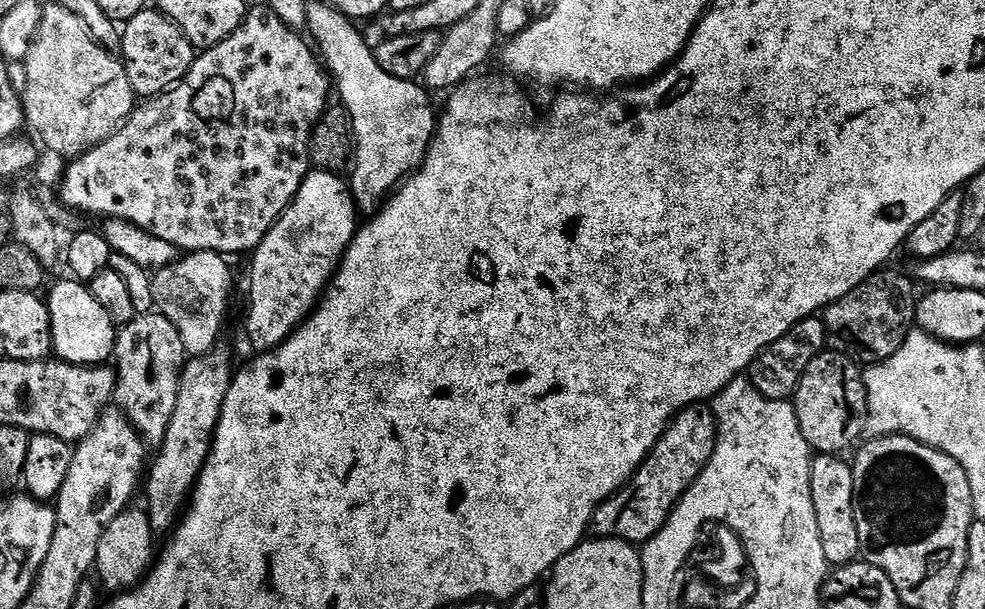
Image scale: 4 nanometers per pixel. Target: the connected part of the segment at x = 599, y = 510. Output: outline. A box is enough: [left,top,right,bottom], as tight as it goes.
[588,403,716,546]

